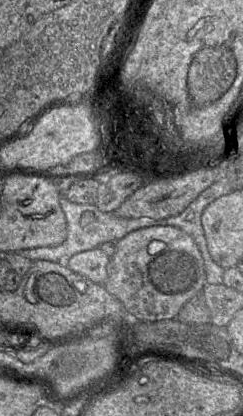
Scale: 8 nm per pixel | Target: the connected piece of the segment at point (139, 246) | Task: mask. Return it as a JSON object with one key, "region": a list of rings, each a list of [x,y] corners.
{"region":[[[174,226],[144,227],[118,240],[104,283],[134,321],[175,319],[184,304],[206,285],[204,261],[194,239]]]}

